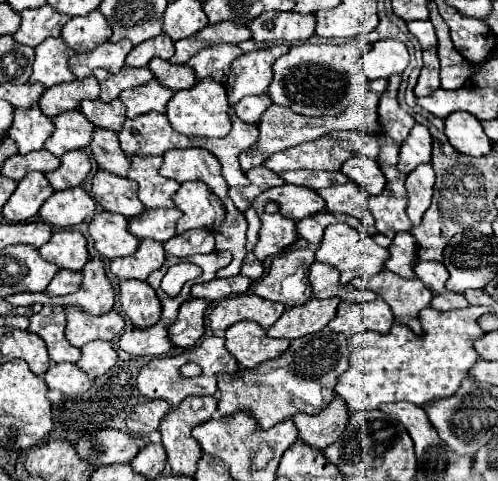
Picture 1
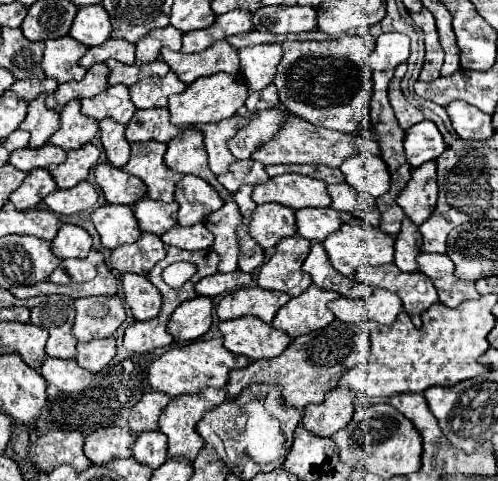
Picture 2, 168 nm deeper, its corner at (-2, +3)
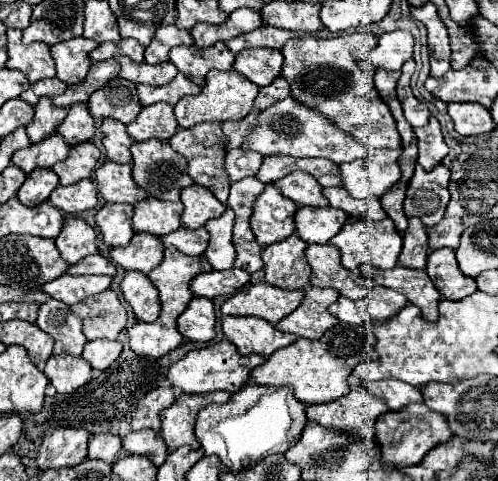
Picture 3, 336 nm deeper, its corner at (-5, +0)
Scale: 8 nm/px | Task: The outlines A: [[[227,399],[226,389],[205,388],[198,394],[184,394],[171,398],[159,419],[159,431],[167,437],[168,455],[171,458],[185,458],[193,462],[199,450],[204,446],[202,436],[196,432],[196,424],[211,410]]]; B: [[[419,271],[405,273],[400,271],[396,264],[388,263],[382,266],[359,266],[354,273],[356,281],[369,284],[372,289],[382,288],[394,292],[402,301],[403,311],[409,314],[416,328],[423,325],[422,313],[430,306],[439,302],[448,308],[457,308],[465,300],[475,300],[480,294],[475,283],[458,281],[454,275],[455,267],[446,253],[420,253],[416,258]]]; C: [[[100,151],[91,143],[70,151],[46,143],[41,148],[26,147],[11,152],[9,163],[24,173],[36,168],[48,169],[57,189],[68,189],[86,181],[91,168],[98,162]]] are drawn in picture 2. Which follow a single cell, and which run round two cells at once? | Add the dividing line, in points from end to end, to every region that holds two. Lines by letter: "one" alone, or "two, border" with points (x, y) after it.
A: one
B: two, border (418, 271), (421, 271), (431, 281), (439, 300)
C: two, border (67, 151), (65, 159), (61, 163), (52, 163), (46, 168)

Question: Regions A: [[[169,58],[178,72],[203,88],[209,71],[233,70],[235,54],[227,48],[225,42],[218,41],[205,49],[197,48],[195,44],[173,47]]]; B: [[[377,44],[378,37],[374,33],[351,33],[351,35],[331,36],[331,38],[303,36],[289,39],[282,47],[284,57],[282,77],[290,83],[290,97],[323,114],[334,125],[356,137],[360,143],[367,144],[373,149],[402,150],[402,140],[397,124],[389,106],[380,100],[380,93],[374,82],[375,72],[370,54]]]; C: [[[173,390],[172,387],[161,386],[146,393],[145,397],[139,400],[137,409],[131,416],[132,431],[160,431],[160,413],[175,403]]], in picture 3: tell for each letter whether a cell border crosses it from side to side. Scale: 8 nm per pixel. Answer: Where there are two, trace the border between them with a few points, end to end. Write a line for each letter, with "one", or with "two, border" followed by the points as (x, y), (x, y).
A: one
B: one
C: one

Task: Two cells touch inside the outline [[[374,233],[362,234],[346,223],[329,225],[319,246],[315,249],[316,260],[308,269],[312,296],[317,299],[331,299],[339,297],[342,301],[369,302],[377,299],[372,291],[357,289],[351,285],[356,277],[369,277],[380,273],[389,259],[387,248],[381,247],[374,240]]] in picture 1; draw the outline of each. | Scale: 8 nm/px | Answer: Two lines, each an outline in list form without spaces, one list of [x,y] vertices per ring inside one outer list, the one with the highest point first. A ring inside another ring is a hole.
[[[346,223],[329,225],[319,246],[315,249],[315,257],[321,263],[328,263],[338,269],[339,280],[342,284],[351,284],[356,277],[369,277],[380,273],[389,259],[387,248],[381,247],[374,240],[374,233],[362,234]]]
[[[315,260],[308,269],[308,281],[310,282],[312,296],[317,299],[331,299],[339,297],[342,301],[369,302],[377,299],[372,291],[357,289],[351,284],[342,284],[339,280],[338,269]]]

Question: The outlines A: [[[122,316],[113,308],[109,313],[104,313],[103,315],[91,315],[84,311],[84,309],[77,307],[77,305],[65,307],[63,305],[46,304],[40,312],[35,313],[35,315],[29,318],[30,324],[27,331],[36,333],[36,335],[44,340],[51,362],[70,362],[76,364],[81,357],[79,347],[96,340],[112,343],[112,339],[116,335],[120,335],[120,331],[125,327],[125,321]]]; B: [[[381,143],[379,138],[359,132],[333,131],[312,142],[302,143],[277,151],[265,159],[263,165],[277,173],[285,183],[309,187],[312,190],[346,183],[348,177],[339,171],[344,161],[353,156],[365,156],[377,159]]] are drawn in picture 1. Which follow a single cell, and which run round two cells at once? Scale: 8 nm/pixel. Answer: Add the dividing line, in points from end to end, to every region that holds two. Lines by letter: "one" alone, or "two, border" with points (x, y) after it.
A: two, border (66, 307), (64, 335), (71, 344), (78, 348)
B: two, border (338, 171), (289, 169), (281, 170), (277, 173)

